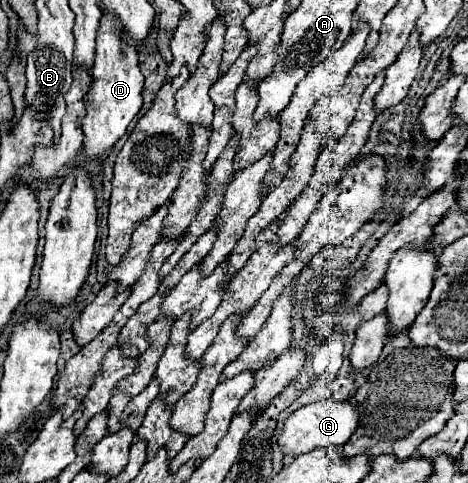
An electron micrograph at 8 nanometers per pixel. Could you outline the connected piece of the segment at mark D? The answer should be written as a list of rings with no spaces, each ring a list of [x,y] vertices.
[[[102,17],[96,37],[96,61],[92,67],[92,83],[86,95],[86,117],[84,117],[84,153],[88,159],[96,159],[100,165],[110,155],[114,143],[126,133],[130,121],[142,107],[144,75],[138,67],[138,53],[118,53],[118,37],[114,37],[114,25]]]

